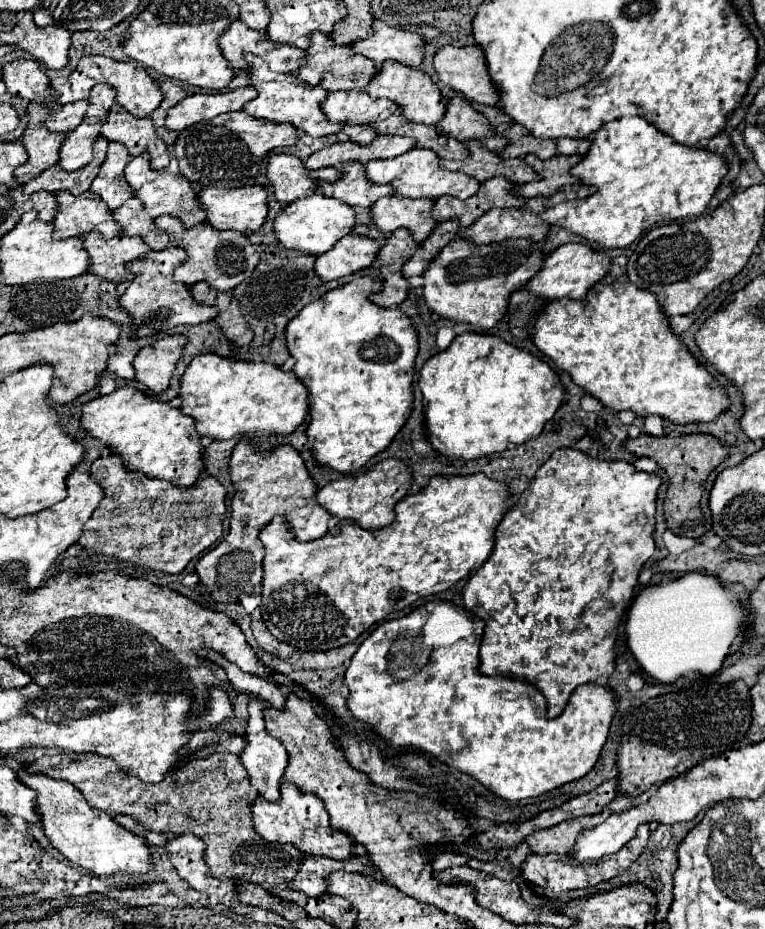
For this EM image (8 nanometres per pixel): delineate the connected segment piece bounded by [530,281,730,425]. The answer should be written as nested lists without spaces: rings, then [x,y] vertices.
[[[626,281],[620,289],[612,285],[596,285],[584,301],[556,299],[552,301],[540,317],[536,317],[530,335],[536,347],[552,359],[560,369],[570,373],[576,385],[584,387],[590,395],[598,397],[606,407],[614,411],[630,409],[638,417],[660,415],[670,423],[686,425],[698,421],[712,421],[730,407],[730,397],[726,389],[718,383],[714,375],[690,355],[688,347],[672,333],[668,317],[664,315],[656,295],[638,289],[634,283]]]

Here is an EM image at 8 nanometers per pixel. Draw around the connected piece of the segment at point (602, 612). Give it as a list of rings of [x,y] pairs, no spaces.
[[[558,449],[552,453],[552,457],[536,471],[528,491],[524,491],[510,511],[502,517],[502,521],[496,527],[496,545],[488,561],[470,577],[470,581],[462,589],[462,599],[464,607],[480,617],[486,627],[484,627],[484,639],[480,647],[480,673],[484,675],[510,675],[510,677],[520,677],[534,687],[538,687],[546,701],[548,701],[548,717],[554,719],[558,717],[572,691],[578,685],[584,683],[596,683],[602,677],[610,677],[616,665],[616,653],[614,653],[614,643],[616,643],[616,629],[620,625],[620,619],[624,615],[624,609],[632,601],[634,587],[638,583],[638,575],[644,567],[644,563],[652,557],[656,545],[654,545],[654,525],[656,525],[656,497],[658,489],[662,485],[662,479],[644,471],[638,471],[632,463],[628,461],[604,461],[604,459],[592,459],[590,455],[578,451],[578,449]]]

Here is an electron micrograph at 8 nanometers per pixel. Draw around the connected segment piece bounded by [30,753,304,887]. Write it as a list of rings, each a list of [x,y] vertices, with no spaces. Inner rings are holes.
[[[66,753],[44,755],[42,759],[30,763],[30,771],[42,771],[50,777],[68,781],[82,791],[92,807],[106,813],[114,811],[130,815],[146,829],[174,835],[198,835],[208,845],[204,859],[214,877],[244,879],[264,887],[286,887],[286,883],[294,879],[304,859],[304,853],[300,853],[296,847],[286,845],[286,849],[274,849],[272,843],[256,835],[252,827],[250,799],[256,797],[258,791],[250,785],[248,771],[240,763],[240,757],[232,753],[214,753],[206,759],[192,759],[158,785],[132,779],[132,775],[126,775],[112,759],[92,753],[72,757]],[[240,839],[244,839],[244,849],[234,847],[236,843],[242,843]]]

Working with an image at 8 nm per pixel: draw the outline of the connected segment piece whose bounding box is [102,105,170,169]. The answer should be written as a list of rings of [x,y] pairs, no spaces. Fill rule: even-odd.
[[[114,105],[110,109],[108,121],[102,127],[102,137],[106,137],[108,141],[124,143],[132,157],[148,153],[152,157],[154,169],[166,169],[170,163],[166,143],[162,141],[162,137],[158,137],[152,119],[134,117],[120,105]]]

